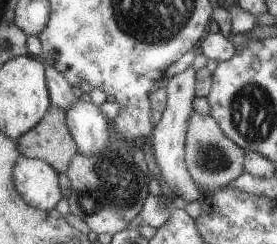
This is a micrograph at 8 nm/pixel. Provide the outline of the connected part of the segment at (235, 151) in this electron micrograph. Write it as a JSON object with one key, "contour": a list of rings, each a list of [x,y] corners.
{"contour":[[[195,111],[191,115],[186,132],[186,147],[184,159],[189,174],[200,187],[215,188],[225,186],[231,180],[236,179],[244,172],[244,154],[240,146],[237,146],[217,124],[211,115],[201,115]]]}

